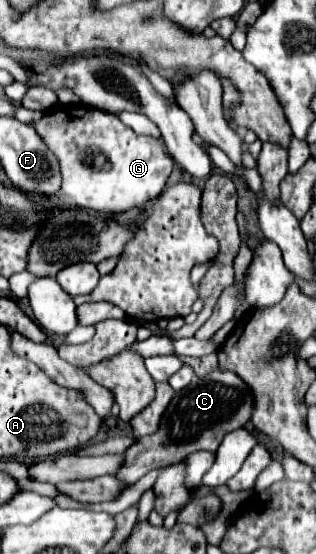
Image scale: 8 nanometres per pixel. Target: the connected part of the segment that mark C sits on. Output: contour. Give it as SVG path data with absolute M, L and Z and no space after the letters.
M212 371L204 379L194 377L188 387L178 391L170 401L160 429L148 437L138 439L124 451L124 467L116 471L116 479L132 485L152 469L160 469L168 463L182 461L196 451L216 451L222 437L238 427L244 427L254 411L252 389L232 371Z

